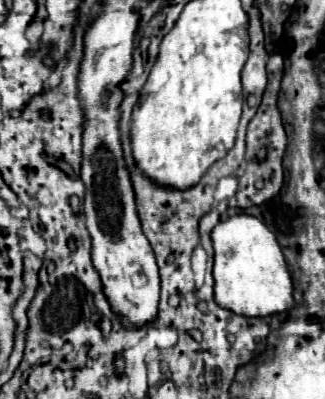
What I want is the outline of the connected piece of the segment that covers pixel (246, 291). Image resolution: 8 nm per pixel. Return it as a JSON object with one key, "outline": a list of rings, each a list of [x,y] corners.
{"outline":[[[235,214],[221,220],[213,232],[215,302],[241,316],[271,316],[293,308],[293,282],[276,235],[261,220]]]}

